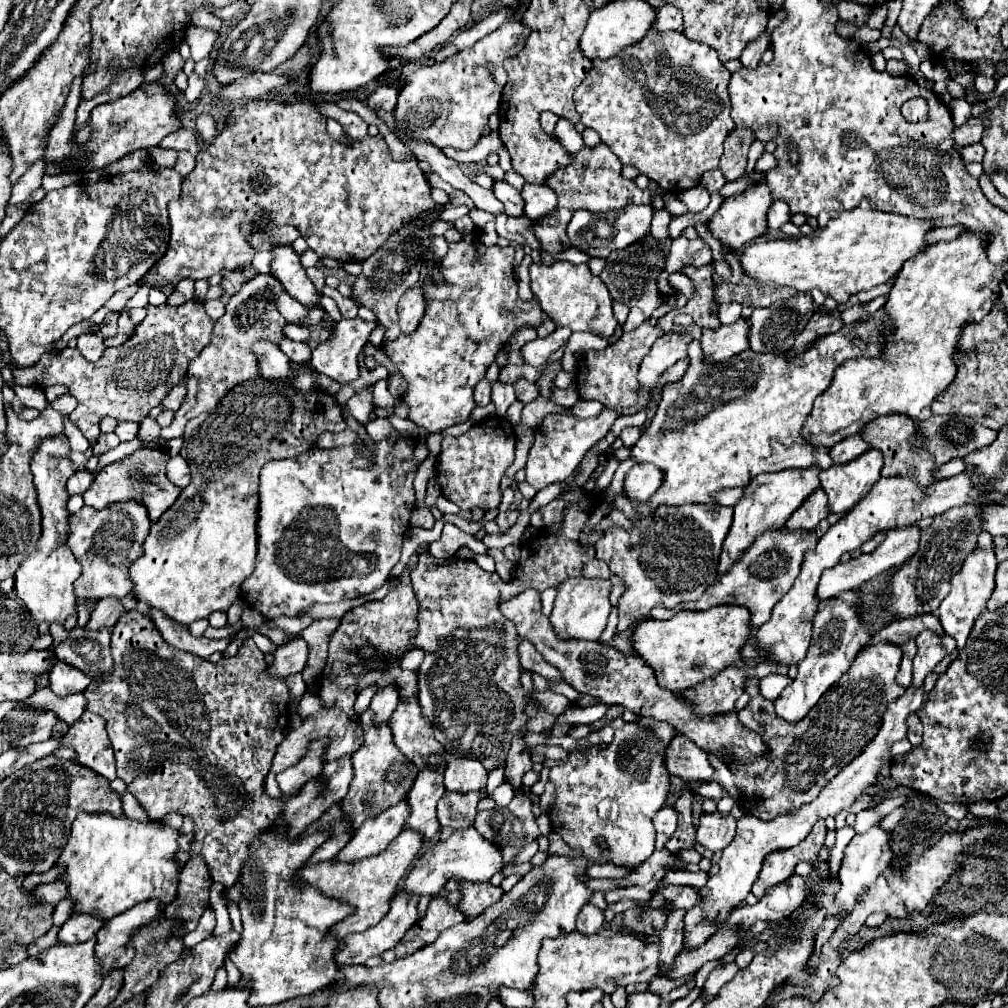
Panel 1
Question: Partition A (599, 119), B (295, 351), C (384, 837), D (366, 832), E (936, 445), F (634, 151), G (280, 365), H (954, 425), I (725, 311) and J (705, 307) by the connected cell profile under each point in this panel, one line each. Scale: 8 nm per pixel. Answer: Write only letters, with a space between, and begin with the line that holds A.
A F
B
C D
E H
G
I
J

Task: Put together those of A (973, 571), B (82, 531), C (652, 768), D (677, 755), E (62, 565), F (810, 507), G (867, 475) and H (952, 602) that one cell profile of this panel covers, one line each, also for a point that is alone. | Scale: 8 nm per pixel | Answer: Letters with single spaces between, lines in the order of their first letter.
A H
B
C
D
E
F
G

